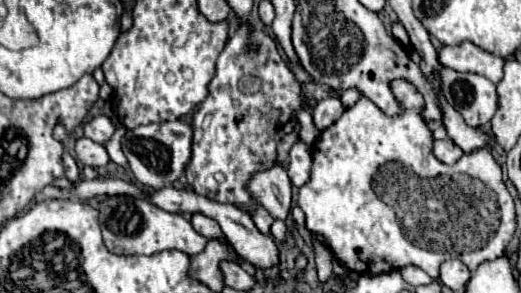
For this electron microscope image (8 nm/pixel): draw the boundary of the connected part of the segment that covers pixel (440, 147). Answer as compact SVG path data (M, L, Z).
M451 139L435 141L433 153L435 153L435 157L437 157L439 161L443 161L443 163L455 163L455 161L463 155L463 151L461 151Z

